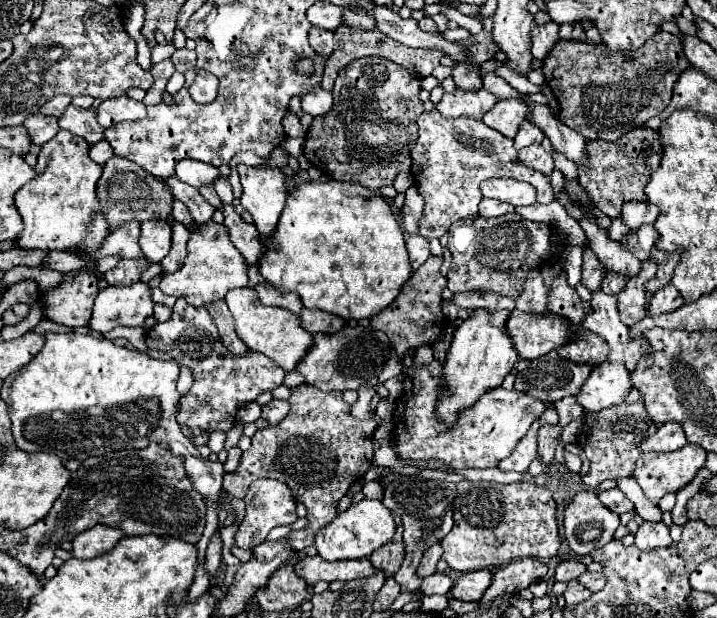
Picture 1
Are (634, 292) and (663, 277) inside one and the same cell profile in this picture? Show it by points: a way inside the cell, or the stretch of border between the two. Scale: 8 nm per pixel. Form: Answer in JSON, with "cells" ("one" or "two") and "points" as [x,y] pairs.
{"cells":"two","points":[[649,296],[647,294],[647,291],[645,290],[645,286],[648,281],[654,279],[655,274],[657,273],[658,266]]}

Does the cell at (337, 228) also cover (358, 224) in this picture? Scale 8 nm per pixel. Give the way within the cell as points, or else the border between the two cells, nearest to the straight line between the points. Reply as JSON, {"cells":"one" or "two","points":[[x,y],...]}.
{"cells":"one","points":[[345,224]]}

